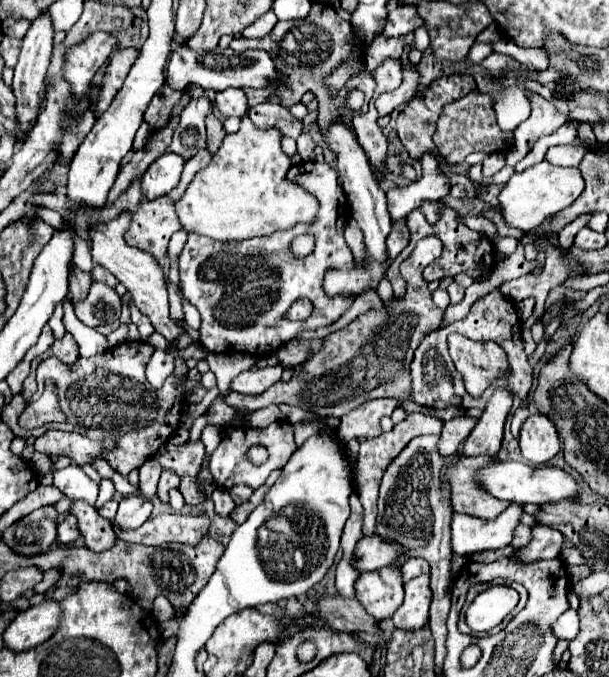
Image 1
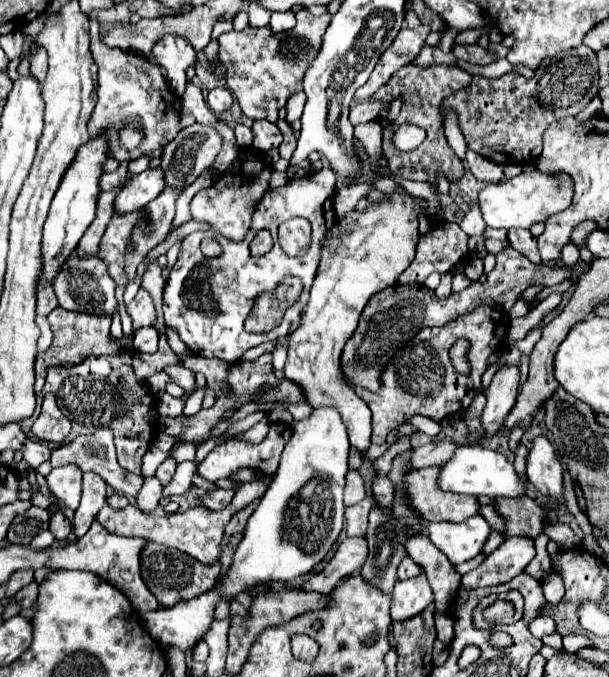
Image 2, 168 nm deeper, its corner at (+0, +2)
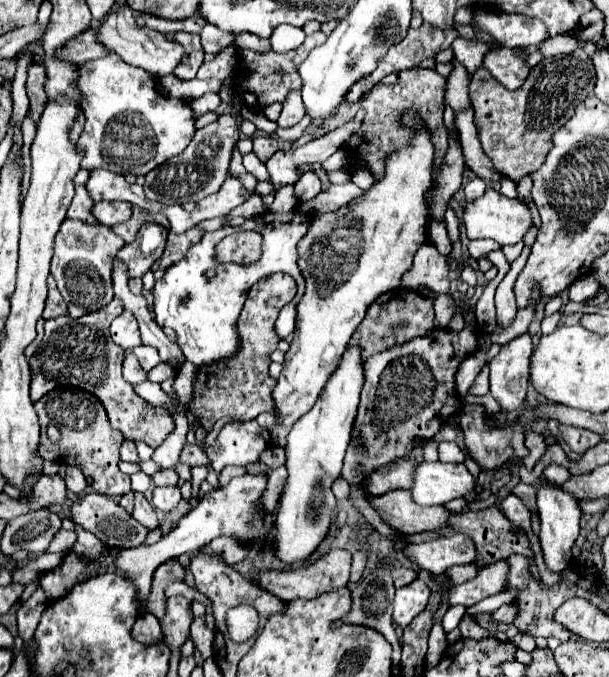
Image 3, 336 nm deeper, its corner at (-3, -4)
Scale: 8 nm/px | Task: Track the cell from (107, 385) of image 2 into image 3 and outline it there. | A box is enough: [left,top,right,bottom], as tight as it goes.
[36,388,130,496]

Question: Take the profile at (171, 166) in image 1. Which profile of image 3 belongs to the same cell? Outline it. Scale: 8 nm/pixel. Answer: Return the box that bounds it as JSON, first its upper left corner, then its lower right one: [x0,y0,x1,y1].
[92,202,132,226]

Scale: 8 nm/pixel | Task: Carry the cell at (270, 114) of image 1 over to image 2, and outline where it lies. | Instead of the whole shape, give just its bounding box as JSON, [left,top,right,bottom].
[251,120,283,152]

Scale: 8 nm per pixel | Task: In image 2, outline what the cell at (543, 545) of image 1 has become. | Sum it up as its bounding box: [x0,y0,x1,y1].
[461,536,535,590]

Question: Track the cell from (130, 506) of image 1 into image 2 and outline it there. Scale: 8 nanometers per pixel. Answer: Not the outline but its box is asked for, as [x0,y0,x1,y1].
[135,476,163,514]

